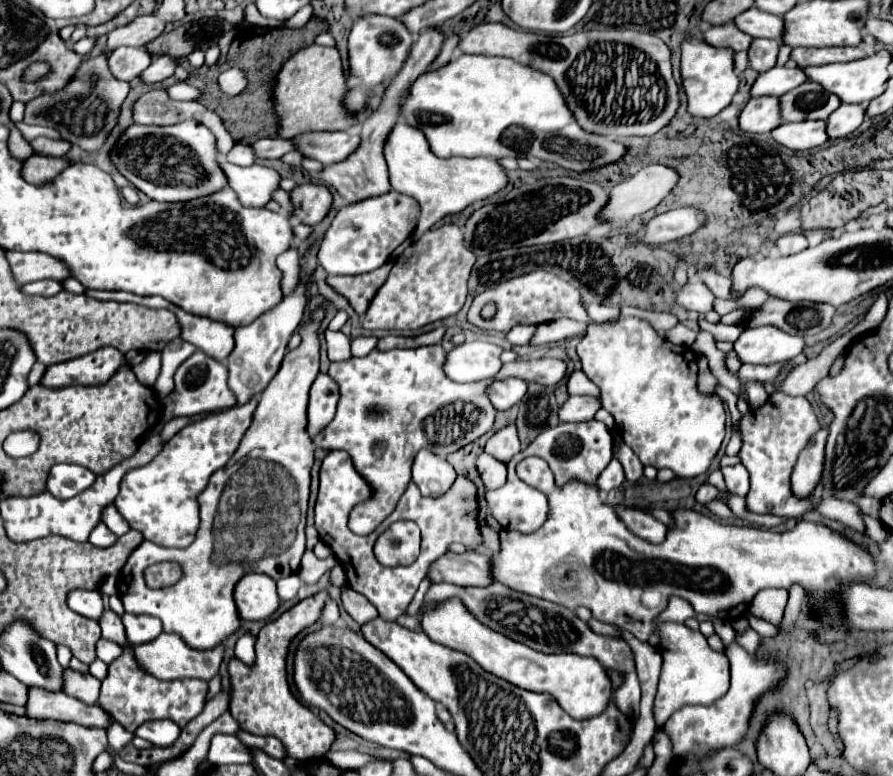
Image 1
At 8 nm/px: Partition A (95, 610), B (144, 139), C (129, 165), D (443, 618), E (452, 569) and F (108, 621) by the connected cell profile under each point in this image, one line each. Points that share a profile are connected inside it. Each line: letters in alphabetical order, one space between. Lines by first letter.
A
B C
D
E
F

